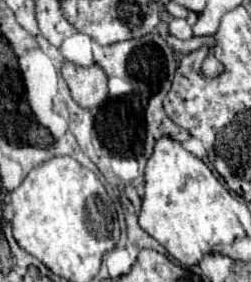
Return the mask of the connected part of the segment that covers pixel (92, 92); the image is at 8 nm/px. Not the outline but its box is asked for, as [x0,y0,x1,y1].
[63,63,109,109]

